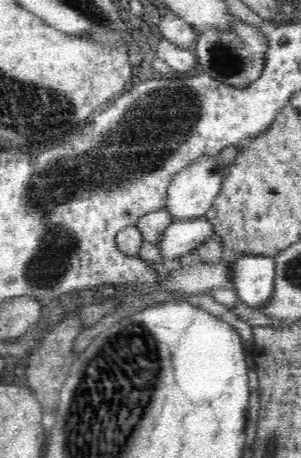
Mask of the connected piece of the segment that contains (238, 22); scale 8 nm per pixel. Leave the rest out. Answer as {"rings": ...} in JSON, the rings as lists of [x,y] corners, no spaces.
{"rings":[[[238,16],[228,19],[226,28],[209,26],[196,33],[194,54],[196,65],[213,79],[227,85],[246,86],[254,82],[265,67],[265,59],[270,43],[267,43],[265,30],[253,27]]]}

